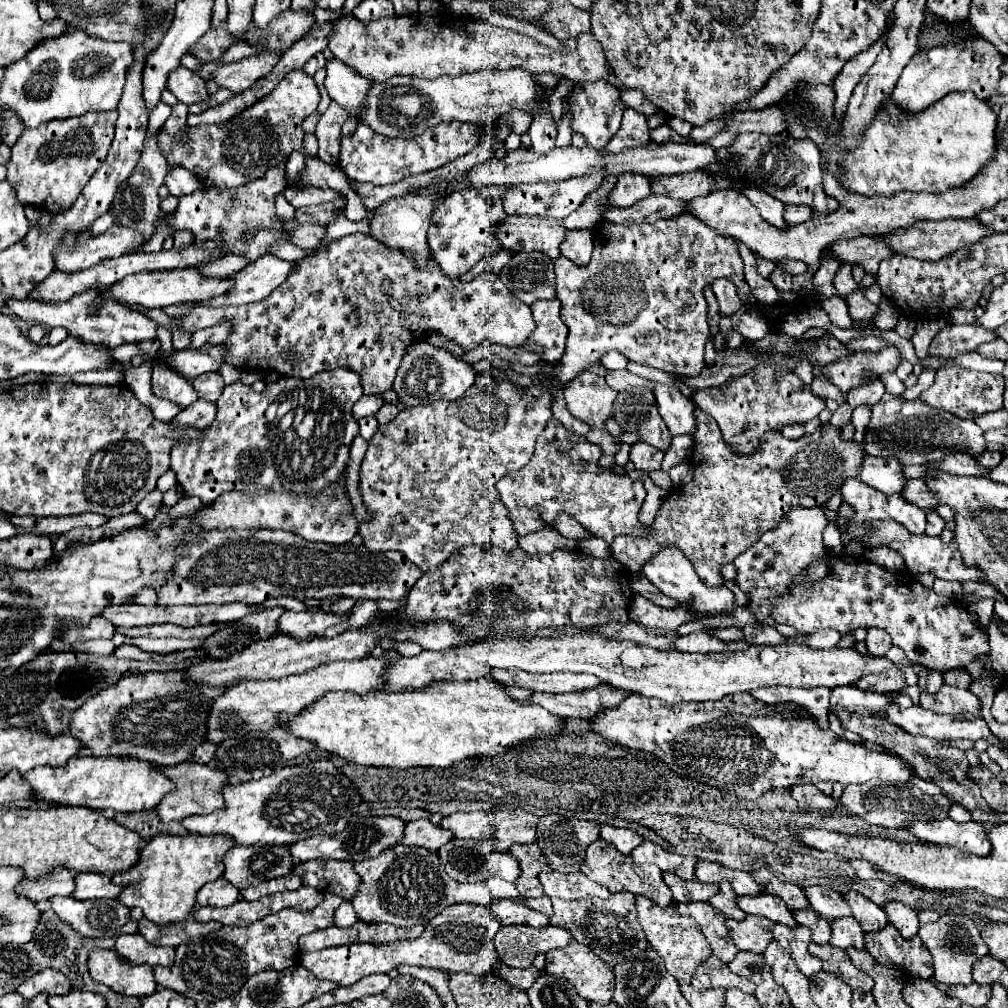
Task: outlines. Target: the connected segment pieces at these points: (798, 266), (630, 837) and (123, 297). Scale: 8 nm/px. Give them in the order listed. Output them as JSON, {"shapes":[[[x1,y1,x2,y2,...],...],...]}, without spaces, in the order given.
{"shapes":[[[783,259,782,261,776,262,776,264,780,266,782,265,783,270,793,276,807,271,807,265,800,260]],[[600,825,600,837,610,841,620,853,624,855,630,855,634,847,638,847,644,837,638,835,636,831,630,831,630,829,620,829,620,827,612,827,612,825]],[[184,267,184,269,170,269,170,271,150,271,150,273,134,273,126,279,114,283,104,291,104,297,112,297,116,301,136,303,148,309,154,307,166,307,176,303,202,303,220,295,226,295,234,287,234,281,230,277,206,277,196,267]]]}

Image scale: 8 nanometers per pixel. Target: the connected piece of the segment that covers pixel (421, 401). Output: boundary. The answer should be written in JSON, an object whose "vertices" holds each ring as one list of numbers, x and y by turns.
{"vertices":[[414,341,392,383,392,389,398,395,398,401,406,407,414,407,414,405,426,405,426,403,434,403,434,401,454,401,458,397,464,395,464,391,468,387,474,385,476,379,476,371,472,369,472,365,456,359,454,355,448,355,448,351,438,349,434,345,430,345,428,341]]}

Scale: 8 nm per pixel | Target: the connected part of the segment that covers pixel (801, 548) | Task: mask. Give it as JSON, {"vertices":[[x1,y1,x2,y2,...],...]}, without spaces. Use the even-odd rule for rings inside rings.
{"vertices":[[822,507,792,509,788,511,788,515,784,515,784,519,778,523,776,529,766,531,756,545,752,545,750,549,746,549,742,555,736,557,734,561,738,569,736,583,740,585,742,591,746,591,752,597,748,605,750,609,758,609,758,603,762,599,780,595,780,603,774,609,772,619,776,623,792,625,800,633,812,633,818,629,836,629,840,635,848,635,858,627,878,627,892,637,892,645,900,647,912,663,938,671,966,667,974,659,988,655,990,649,988,637,984,629,970,619,970,613,962,603,958,603,954,597,936,595,932,589,920,585,912,575,888,571,868,561,864,556,841,559,830,557,822,543,822,531,826,525,828,519,824,517],[790,583,794,583,792,589,788,589]]}

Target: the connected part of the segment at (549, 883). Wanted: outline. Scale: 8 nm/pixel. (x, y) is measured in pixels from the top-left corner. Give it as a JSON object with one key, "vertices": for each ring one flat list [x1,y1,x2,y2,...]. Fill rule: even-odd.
{"vertices":[[582,871,576,873,540,873,538,881,544,887,544,895,560,897,560,899,586,899,592,895,596,883,590,881]]}

